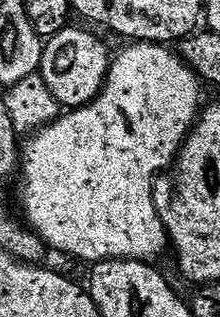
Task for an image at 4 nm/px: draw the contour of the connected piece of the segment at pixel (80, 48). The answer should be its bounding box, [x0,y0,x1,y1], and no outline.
[38,26,110,109]

